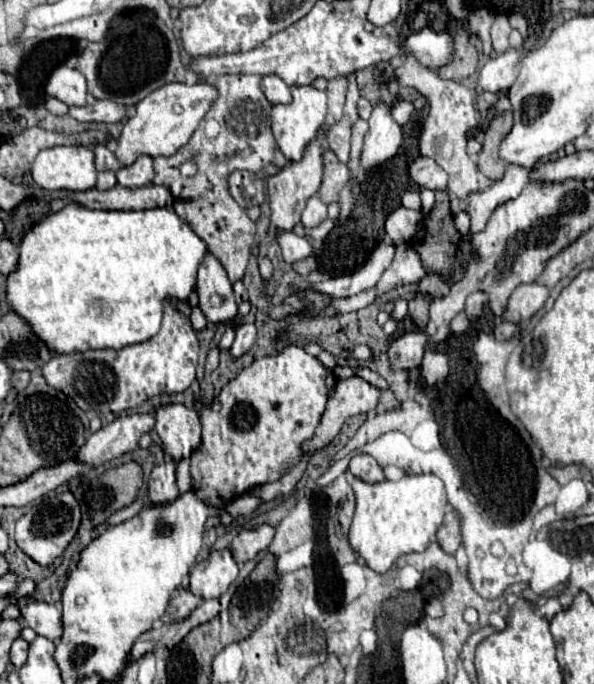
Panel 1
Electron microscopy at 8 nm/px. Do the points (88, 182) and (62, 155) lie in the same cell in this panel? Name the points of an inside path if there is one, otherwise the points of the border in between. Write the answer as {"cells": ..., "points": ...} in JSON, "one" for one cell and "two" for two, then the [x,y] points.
{"cells":"one","points":[[76,169]]}

